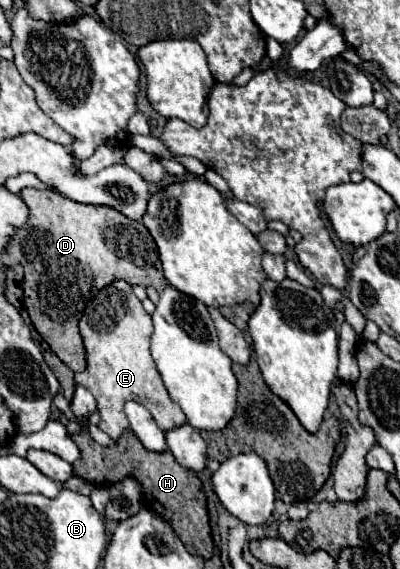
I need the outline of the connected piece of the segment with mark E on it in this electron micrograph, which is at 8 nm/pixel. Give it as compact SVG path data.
M113 281L89 301L79 321L79 331L87 349L87 371L75 373L75 383L93 393L101 413L101 421L97 425L101 431L105 431L113 441L121 437L121 431L129 427L123 413L123 403L129 399L145 405L151 411L157 427L163 431L181 427L185 423L185 413L177 403L171 401L149 353L153 333L151 315L143 309L127 281Z

